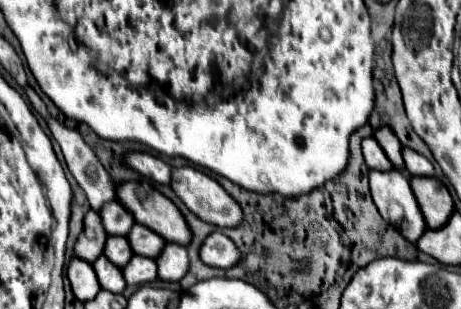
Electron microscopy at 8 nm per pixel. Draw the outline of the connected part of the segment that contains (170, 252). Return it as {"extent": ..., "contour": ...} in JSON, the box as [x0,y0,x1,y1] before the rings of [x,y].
{"extent":[155,243,189,281],"contour":[[[167,243],[155,261],[159,267],[159,277],[165,281],[179,281],[189,271],[189,253],[177,243]]]}

